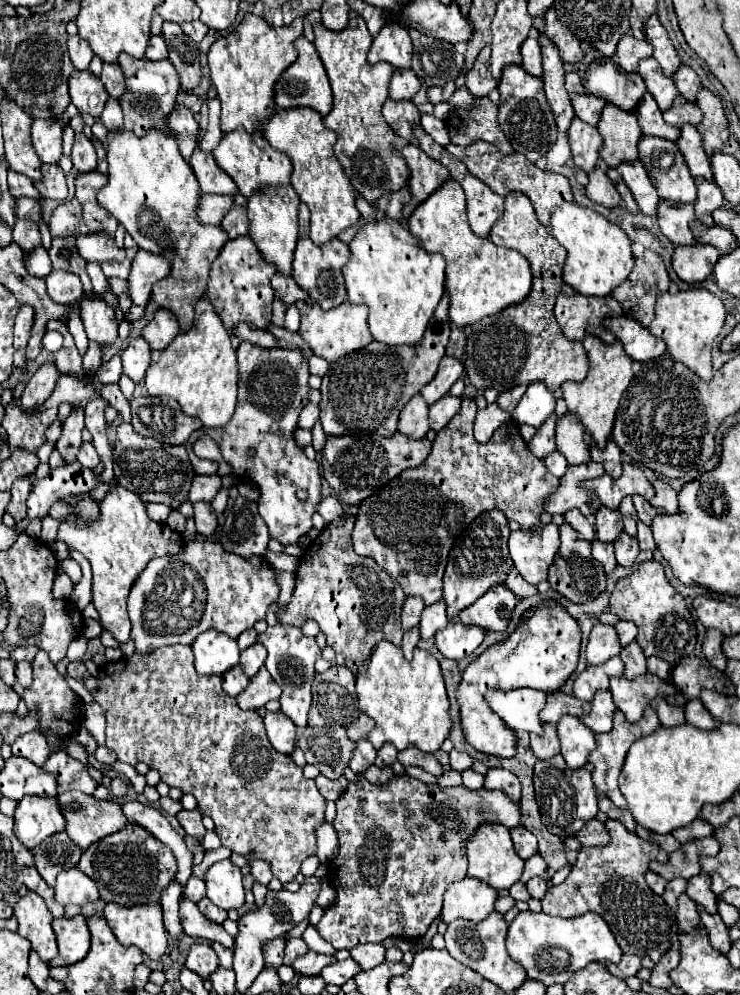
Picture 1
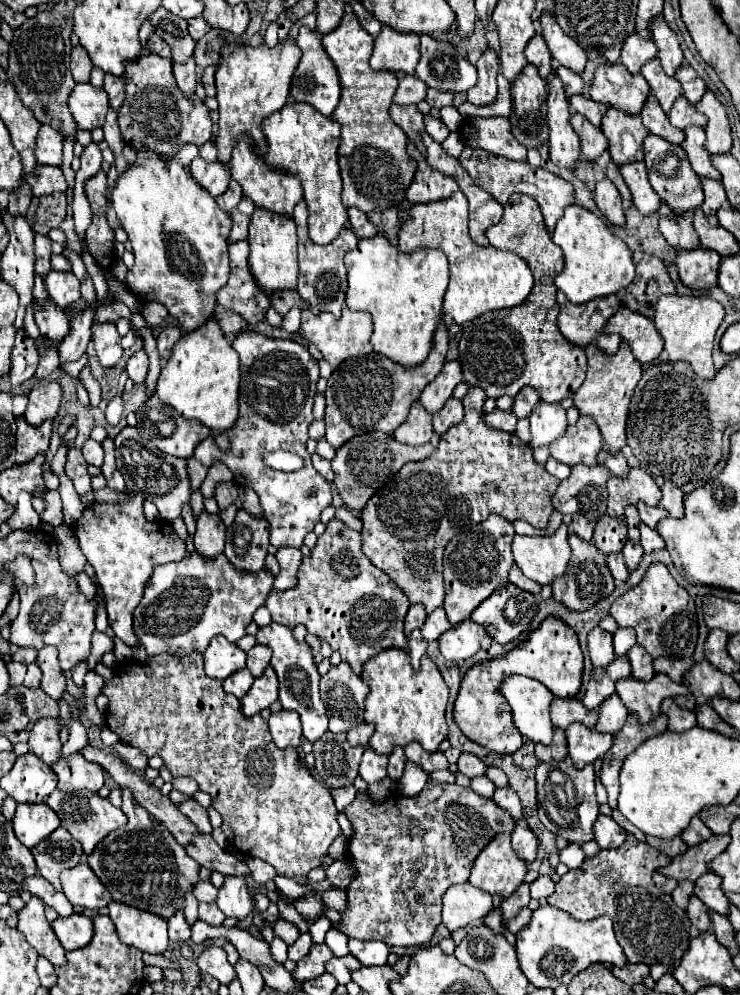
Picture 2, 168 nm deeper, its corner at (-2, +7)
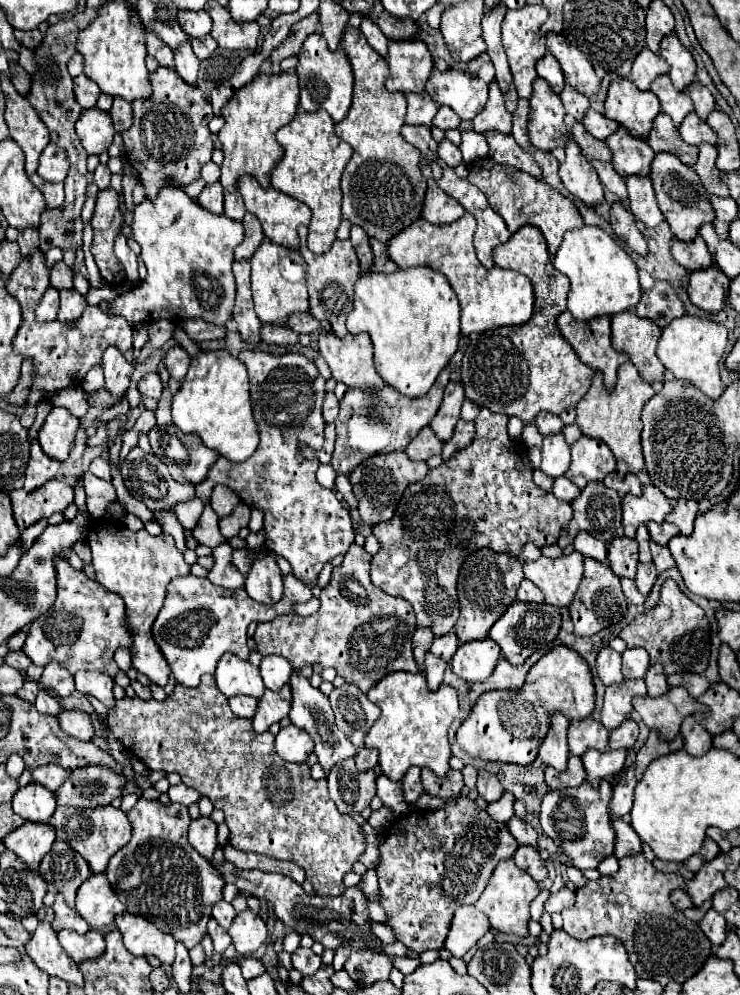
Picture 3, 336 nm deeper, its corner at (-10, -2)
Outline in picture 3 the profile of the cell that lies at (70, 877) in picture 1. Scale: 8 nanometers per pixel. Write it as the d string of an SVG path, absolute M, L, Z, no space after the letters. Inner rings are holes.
M92 873L76 895L76 911L86 919L92 929L110 925L118 913L124 913L122 901L112 893L104 873Z

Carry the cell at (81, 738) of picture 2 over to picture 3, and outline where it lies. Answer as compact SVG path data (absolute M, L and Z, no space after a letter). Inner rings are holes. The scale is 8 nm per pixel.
M42 765L36 767L32 773L32 779L44 787L48 787L50 791L56 791L70 775L70 769L58 767L58 765Z

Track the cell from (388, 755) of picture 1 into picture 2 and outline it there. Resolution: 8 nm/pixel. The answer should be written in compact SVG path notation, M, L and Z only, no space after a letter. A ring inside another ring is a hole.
M396 748L396 752L392 752L392 756L388 758L388 776L392 780L400 780L402 772L404 772L404 764L406 764L406 756L402 748Z

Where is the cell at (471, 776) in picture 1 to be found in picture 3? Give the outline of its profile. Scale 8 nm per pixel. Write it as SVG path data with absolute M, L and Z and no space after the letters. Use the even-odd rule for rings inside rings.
M504 791L504 793L502 793L502 797L500 797L500 801L488 803L486 811L490 813L490 817L492 817L494 821L498 821L498 823L506 823L506 821L514 815L512 805L514 805L514 797L512 797L512 793Z

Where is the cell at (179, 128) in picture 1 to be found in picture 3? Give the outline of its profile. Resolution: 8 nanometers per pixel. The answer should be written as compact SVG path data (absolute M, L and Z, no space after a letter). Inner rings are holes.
M182 43L178 49L174 49L174 61L176 61L176 73L192 87L196 87L198 81L198 69L200 59L194 55L190 43Z

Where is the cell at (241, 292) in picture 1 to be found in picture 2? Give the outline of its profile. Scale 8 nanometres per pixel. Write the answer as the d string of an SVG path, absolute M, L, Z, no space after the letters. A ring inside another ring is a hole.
M248 242L230 244L230 280L218 292L218 304L234 314L242 316L246 324L258 324L264 320L270 308L270 298L252 284L252 274L248 272Z

